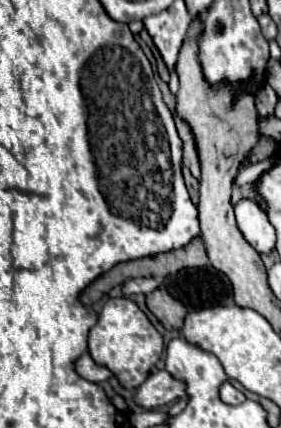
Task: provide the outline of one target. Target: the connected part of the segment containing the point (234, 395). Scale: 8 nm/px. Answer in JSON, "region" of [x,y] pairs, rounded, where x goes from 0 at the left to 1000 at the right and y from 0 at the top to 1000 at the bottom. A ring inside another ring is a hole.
{"region":[[[797,893],[783,902],[783,935],[804,944],[861,944],[875,935],[875,925],[854,911],[840,911],[819,893]]]}

